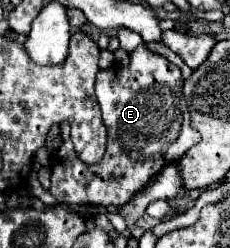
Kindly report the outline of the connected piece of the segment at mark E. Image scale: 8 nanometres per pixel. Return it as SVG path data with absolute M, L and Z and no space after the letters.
M141 43L131 53L131 63L127 69L121 69L119 65L113 65L111 69L99 71L95 81L95 97L99 101L99 107L103 109L103 123L107 127L107 151L105 157L95 163L87 165L83 163L71 143L71 137L65 135L67 129L61 129L63 145L55 153L55 163L51 171L51 195L57 199L57 203L65 205L125 205L137 191L141 191L155 173L159 173L165 165L175 163L181 159L195 143L199 143L199 133L189 123L189 111L187 101L183 97L183 77L177 65L173 65L163 55L149 51L145 43Z

